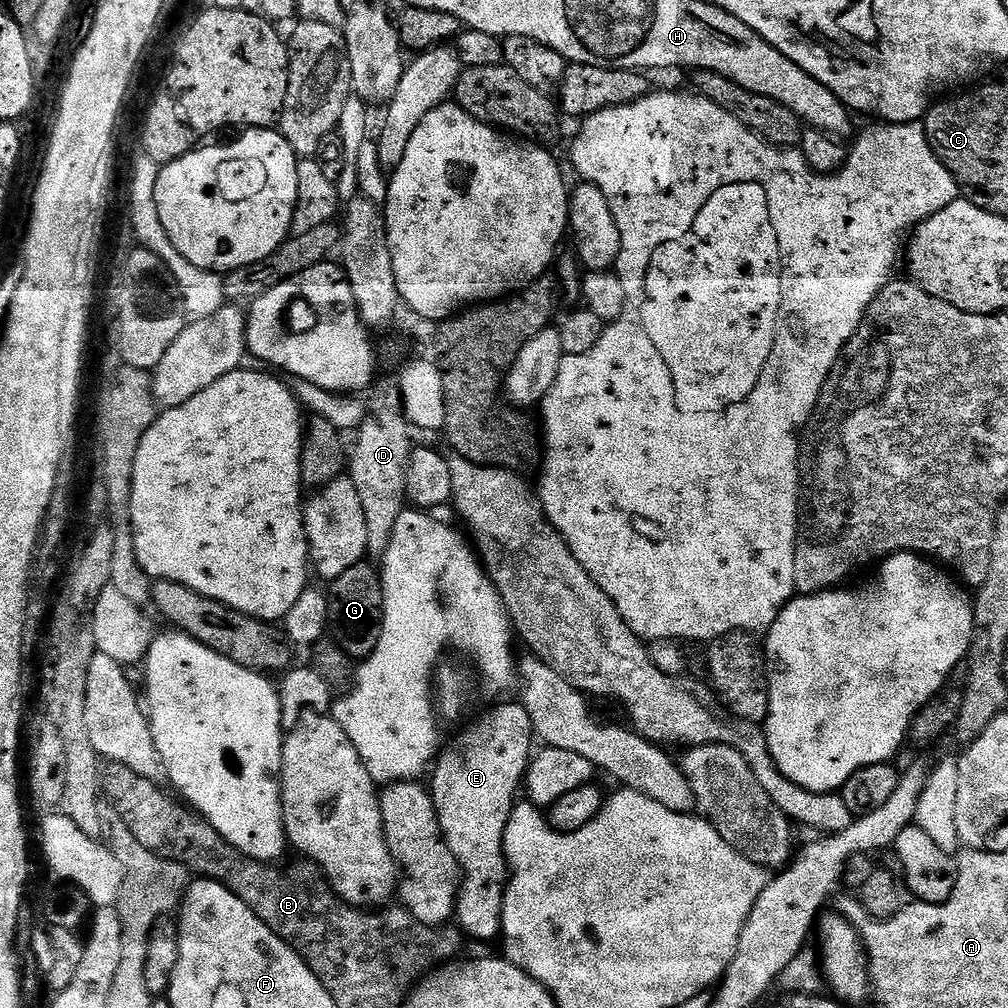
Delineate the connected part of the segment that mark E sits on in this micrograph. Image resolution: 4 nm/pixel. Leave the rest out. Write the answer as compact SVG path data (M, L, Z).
M515 703L500 704L497 708L482 713L465 732L460 732L453 738L449 748L447 745L437 755L430 772L430 791L440 829L448 843L450 854L454 854L462 873L454 920L465 937L473 936L476 940L492 940L501 935L504 889L508 887L510 877L508 862L504 859L504 831L517 799L516 791L519 788L521 791L522 781L534 755L530 714L526 714L523 703Z

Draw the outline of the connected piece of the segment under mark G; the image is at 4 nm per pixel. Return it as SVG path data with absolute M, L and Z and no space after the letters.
M361 562L350 566L346 574L342 574L338 579L331 581L327 585L326 595L328 598L328 632L331 639L335 640L346 654L357 662L363 662L370 654L374 654L374 646L378 646L378 638L382 630L384 621L384 591L380 585L380 573L375 563Z

